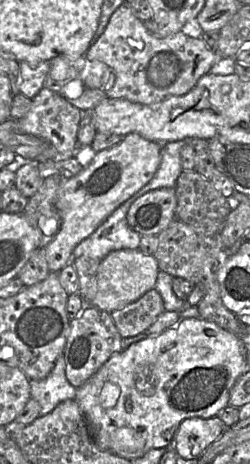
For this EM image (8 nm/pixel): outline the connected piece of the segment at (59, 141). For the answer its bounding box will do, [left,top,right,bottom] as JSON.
[17,87,82,164]

